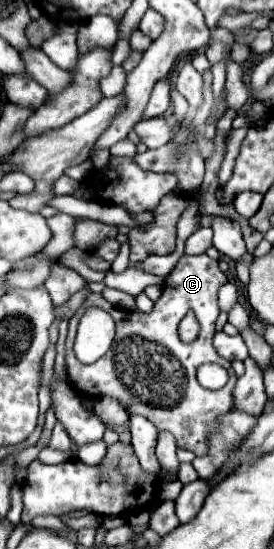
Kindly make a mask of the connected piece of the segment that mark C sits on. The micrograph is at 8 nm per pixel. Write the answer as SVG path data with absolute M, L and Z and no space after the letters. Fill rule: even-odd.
M182 255L174 271L166 277L162 287L160 299L154 303L150 313L128 311L122 307L110 305L102 295L90 293L86 303L76 311L76 315L68 321L68 341L66 341L66 363L68 363L68 379L74 389L78 391L94 391L96 397L108 395L116 397L126 411L134 411L138 415L146 415L158 431L170 431L176 437L178 447L192 451L194 455L202 457L208 453L208 435L216 429L216 419L226 415L234 409L234 383L236 375L232 371L230 361L222 359L214 347L214 323L218 319L218 289L228 279L220 271L218 261L204 255ZM96 305L108 311L116 323L116 339L110 351L100 357L96 363L84 365L74 357L72 345L76 337L76 327L84 311ZM192 311L200 323L200 333L192 343L182 343L178 337L178 325L182 317ZM154 355L160 365L154 365ZM204 363L218 363L222 365L230 379L226 387L218 391L204 389L198 379L196 371Z

